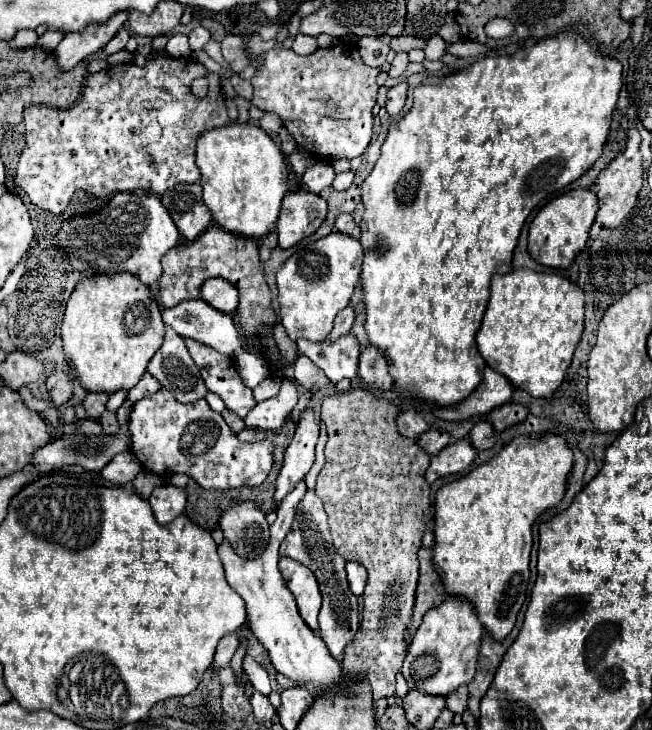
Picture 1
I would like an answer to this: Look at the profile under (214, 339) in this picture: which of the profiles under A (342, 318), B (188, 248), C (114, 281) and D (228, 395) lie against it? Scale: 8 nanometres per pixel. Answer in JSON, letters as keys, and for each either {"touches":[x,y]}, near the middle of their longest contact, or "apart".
{"A":"apart","B":{"touches":[180,302]},"C":{"touches":[162,318]},"D":{"touches":[211,347]}}

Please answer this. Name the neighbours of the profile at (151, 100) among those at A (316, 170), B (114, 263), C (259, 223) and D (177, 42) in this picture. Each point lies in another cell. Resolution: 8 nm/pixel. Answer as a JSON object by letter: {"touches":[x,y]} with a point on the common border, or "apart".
{"A":"apart","B":{"touches":[120,192]},"C":{"touches":[195,146]},"D":{"touches":[178,57]}}

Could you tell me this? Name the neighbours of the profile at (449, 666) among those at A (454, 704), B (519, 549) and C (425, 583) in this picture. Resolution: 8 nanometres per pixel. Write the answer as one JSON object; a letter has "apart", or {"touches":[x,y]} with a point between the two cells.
{"A":{"touches":[455,689]},"B":{"touches":[473,606]},"C":{"touches":[423,617]}}

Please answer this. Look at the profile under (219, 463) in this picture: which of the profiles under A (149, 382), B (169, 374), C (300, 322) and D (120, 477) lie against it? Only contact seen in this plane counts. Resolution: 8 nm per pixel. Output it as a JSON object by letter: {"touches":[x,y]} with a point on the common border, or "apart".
{"A":{"touches":[147,396]},"B":{"touches":[177,399]},"C":"apart","D":{"touches":[136,457]}}

